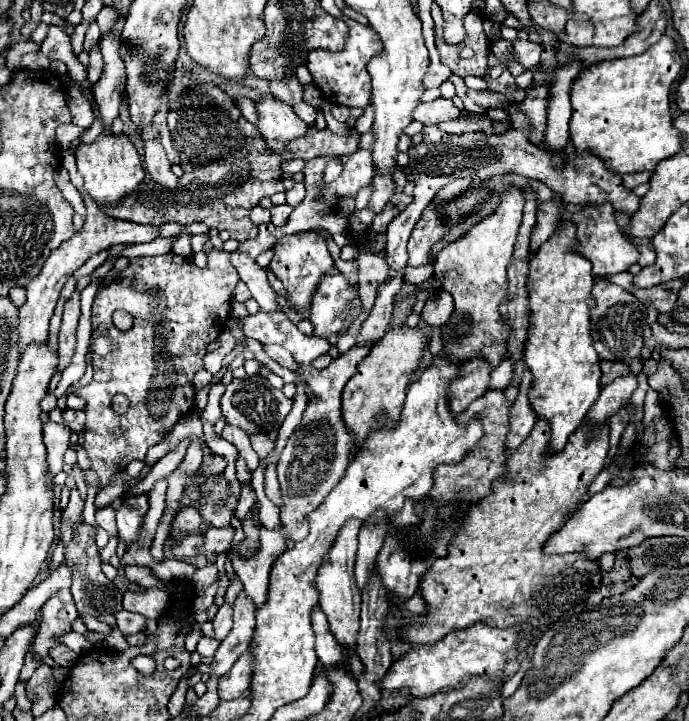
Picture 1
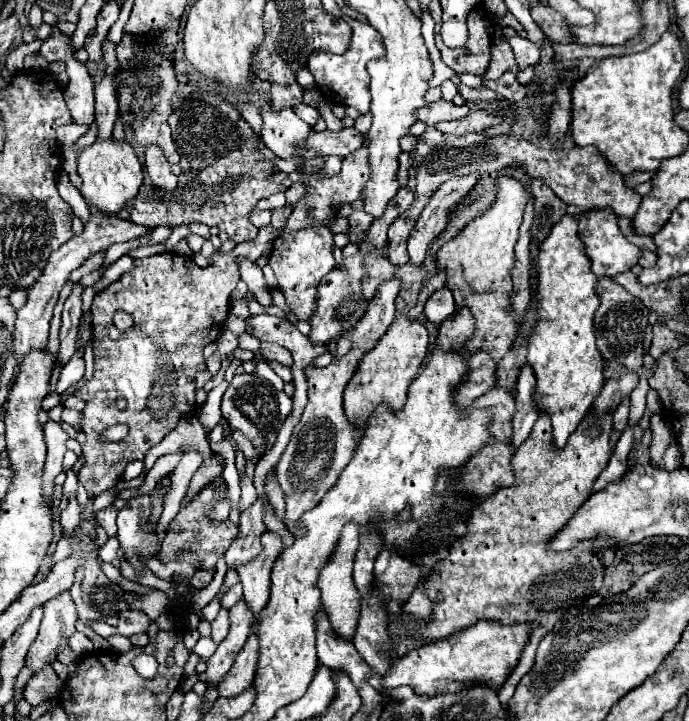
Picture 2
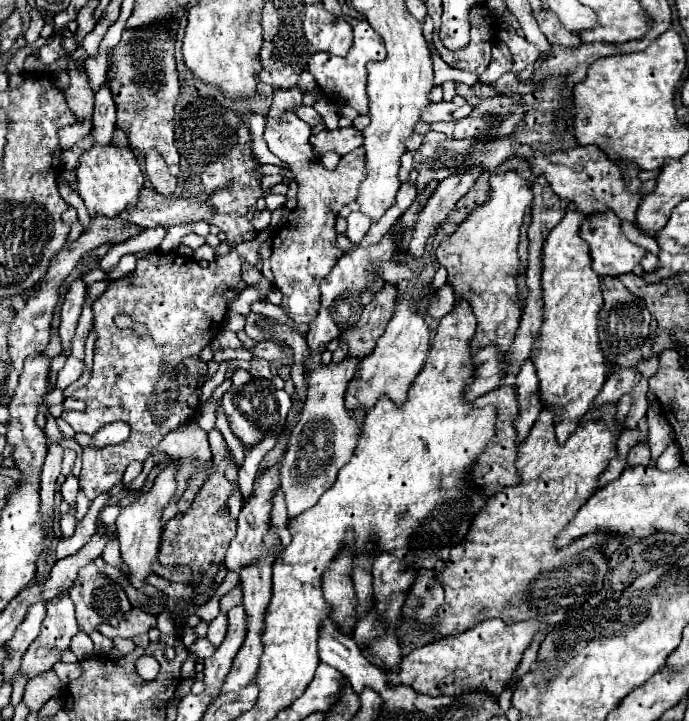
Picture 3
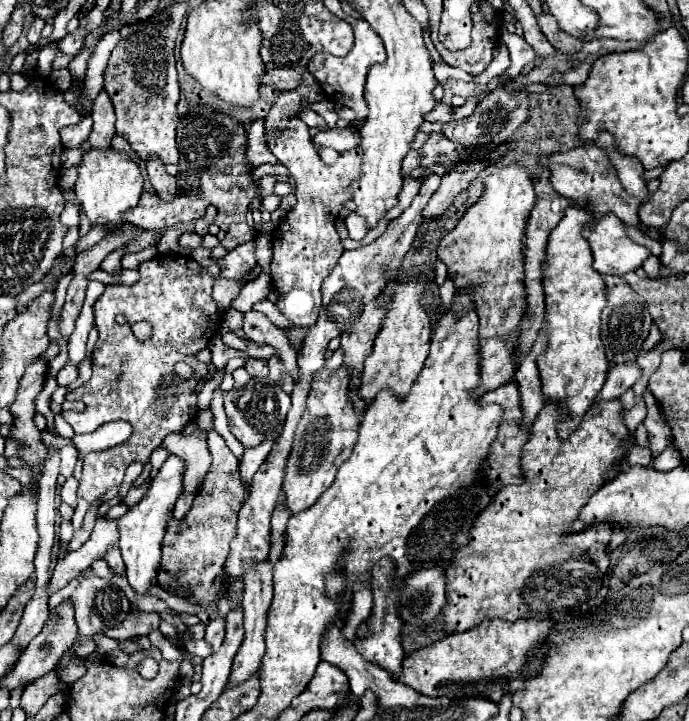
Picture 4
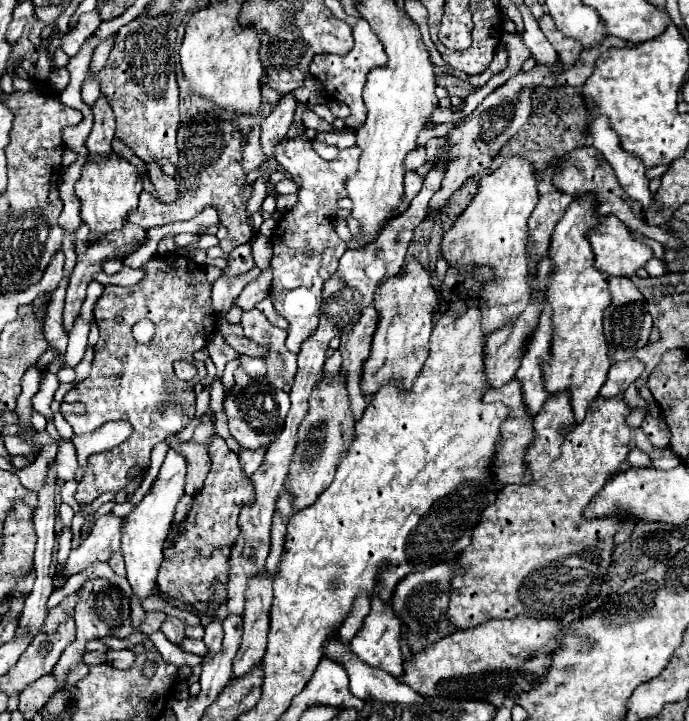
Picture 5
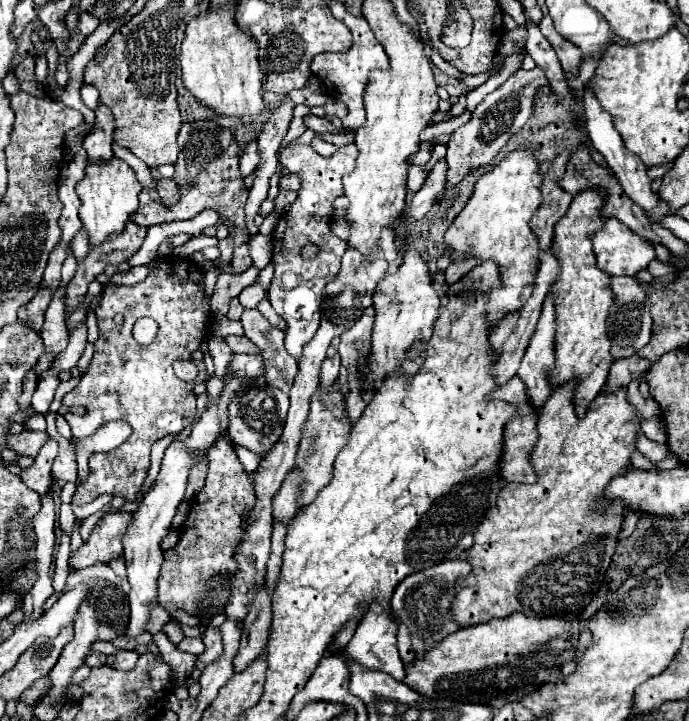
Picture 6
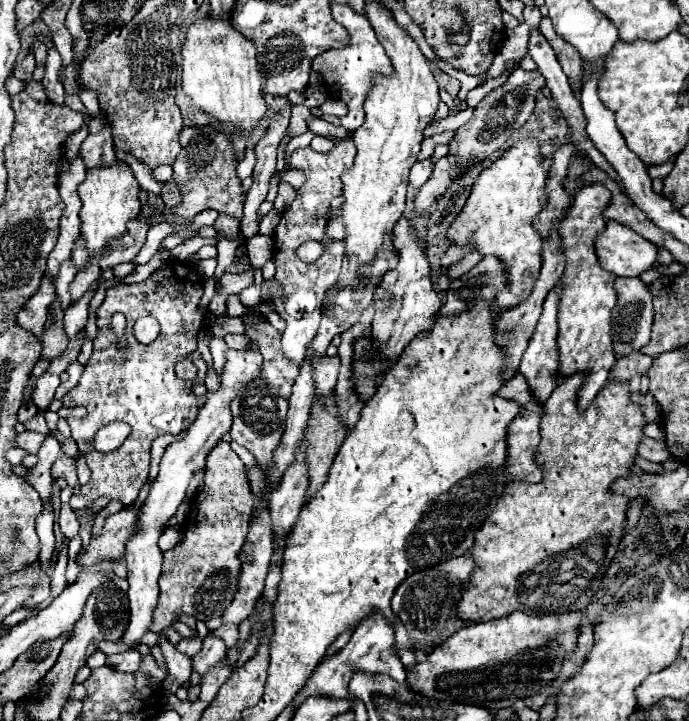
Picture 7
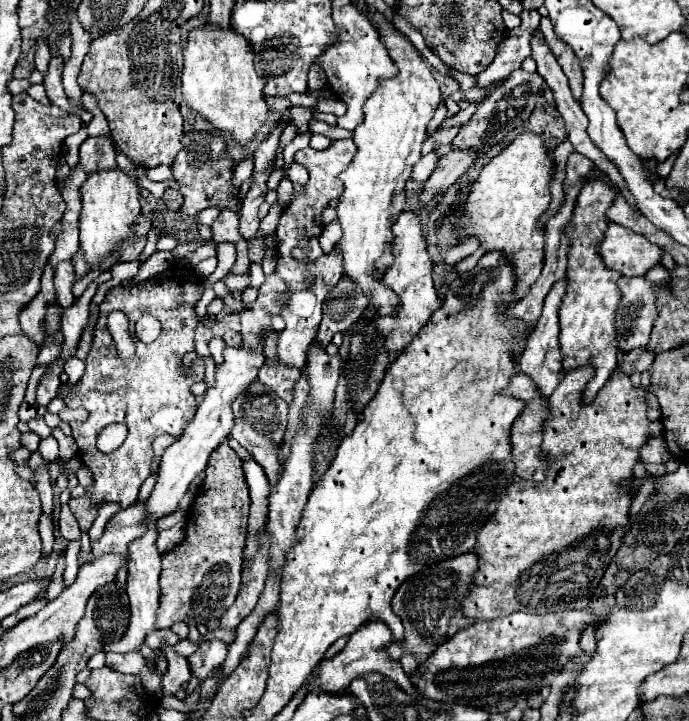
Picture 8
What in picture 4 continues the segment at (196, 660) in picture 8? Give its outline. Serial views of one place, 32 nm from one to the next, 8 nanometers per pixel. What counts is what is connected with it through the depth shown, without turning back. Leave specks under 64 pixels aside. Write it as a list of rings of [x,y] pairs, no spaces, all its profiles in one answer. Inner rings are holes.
[[[216,616],[214,620],[208,622],[208,628],[206,628],[206,642],[214,648],[214,652],[222,646],[222,640],[224,640],[224,628],[226,628],[224,616]]]

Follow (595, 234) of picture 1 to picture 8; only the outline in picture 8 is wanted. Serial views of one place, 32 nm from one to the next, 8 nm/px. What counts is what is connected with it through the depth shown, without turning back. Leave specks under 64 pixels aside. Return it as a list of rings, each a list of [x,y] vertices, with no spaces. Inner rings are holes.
[[[612,222],[600,240],[598,252],[604,266],[620,272],[622,276],[644,276],[660,262],[662,254],[660,248],[648,242],[644,236]]]

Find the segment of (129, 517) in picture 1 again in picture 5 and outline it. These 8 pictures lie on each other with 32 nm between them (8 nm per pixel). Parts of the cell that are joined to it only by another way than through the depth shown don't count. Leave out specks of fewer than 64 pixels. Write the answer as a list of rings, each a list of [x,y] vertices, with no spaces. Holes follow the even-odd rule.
[[[168,450],[166,460],[150,488],[150,492],[142,498],[142,502],[124,516],[124,532],[122,532],[122,556],[126,562],[126,578],[134,590],[134,596],[130,600],[132,606],[132,622],[138,626],[144,618],[144,610],[140,606],[142,598],[148,598],[152,590],[156,588],[156,576],[162,564],[162,546],[170,532],[172,516],[176,502],[184,496],[184,478],[186,478],[186,458],[174,450]]]

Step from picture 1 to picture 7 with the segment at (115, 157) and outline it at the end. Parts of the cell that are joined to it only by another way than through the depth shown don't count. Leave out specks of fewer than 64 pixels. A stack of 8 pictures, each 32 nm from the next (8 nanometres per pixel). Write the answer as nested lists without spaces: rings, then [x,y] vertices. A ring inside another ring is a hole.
[[[120,160],[112,162],[112,166],[86,170],[84,182],[78,186],[78,196],[82,200],[82,208],[80,208],[82,238],[86,240],[86,248],[90,254],[102,254],[108,240],[126,234],[126,224],[140,214],[138,192],[140,192],[140,184],[136,182],[132,170]]]

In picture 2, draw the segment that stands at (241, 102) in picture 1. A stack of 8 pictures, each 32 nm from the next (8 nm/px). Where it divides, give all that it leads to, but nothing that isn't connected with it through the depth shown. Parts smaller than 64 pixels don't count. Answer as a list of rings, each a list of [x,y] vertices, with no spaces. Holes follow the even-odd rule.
[[[244,104],[242,106],[242,118],[248,122],[248,124],[252,124],[252,128],[256,130],[256,134],[260,134],[260,128],[262,128],[262,116],[260,116],[260,112],[258,112],[258,108],[254,106],[254,104]]]

